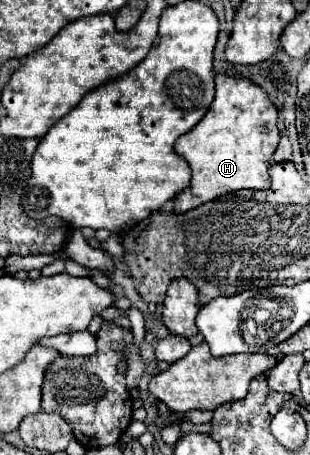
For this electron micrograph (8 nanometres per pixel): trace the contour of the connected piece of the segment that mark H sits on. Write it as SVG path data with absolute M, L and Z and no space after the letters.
M216 74L216 98L206 112L206 116L200 120L196 128L192 128L188 134L180 136L176 140L176 152L188 160L190 170L192 170L192 184L186 192L178 194L176 198L176 212L188 212L196 206L202 206L214 198L220 198L224 194L242 190L242 188L252 188L252 190L266 190L270 188L270 162L272 154L276 152L278 140L280 140L280 130L276 126L278 122L278 108L270 102L266 92L258 86L252 84L250 80L244 78L232 78L226 74Z

